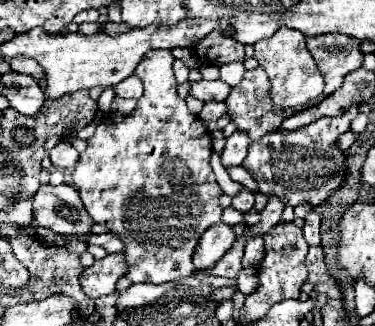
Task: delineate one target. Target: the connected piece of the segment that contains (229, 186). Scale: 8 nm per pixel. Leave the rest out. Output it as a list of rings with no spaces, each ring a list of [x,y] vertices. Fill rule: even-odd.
[[[212,150],[210,164],[223,192],[231,197],[235,196],[241,189],[241,184],[234,182],[230,178],[225,167],[222,165],[220,155],[214,150]]]

